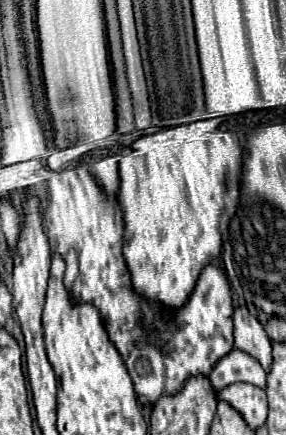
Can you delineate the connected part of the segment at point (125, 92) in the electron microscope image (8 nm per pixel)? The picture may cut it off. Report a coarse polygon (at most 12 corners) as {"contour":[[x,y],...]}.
{"contour":[[121,55],[111,57],[117,133],[133,131],[133,105]]}

